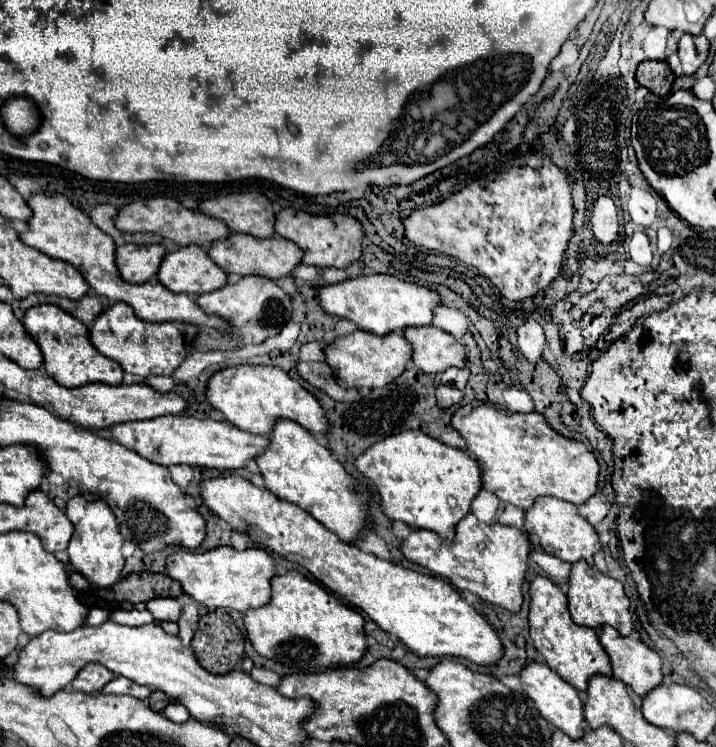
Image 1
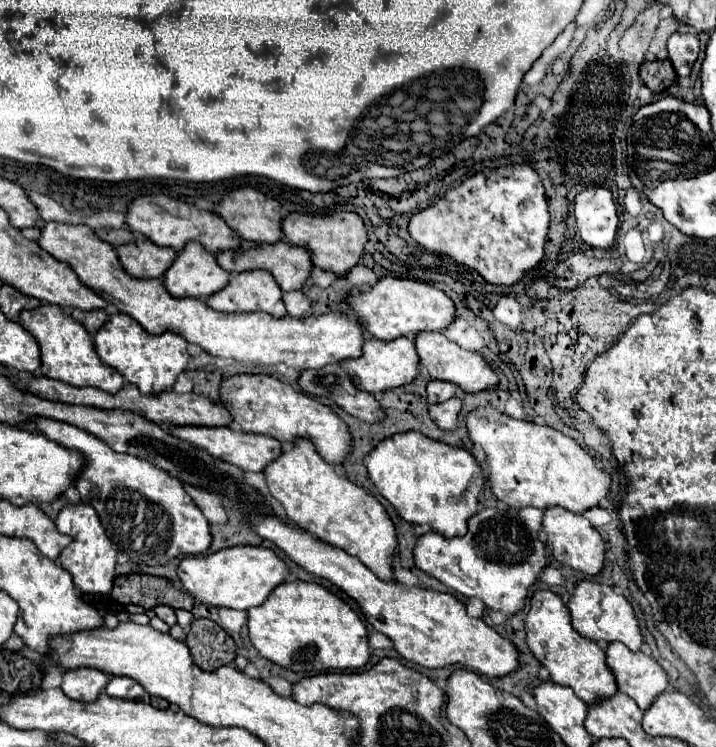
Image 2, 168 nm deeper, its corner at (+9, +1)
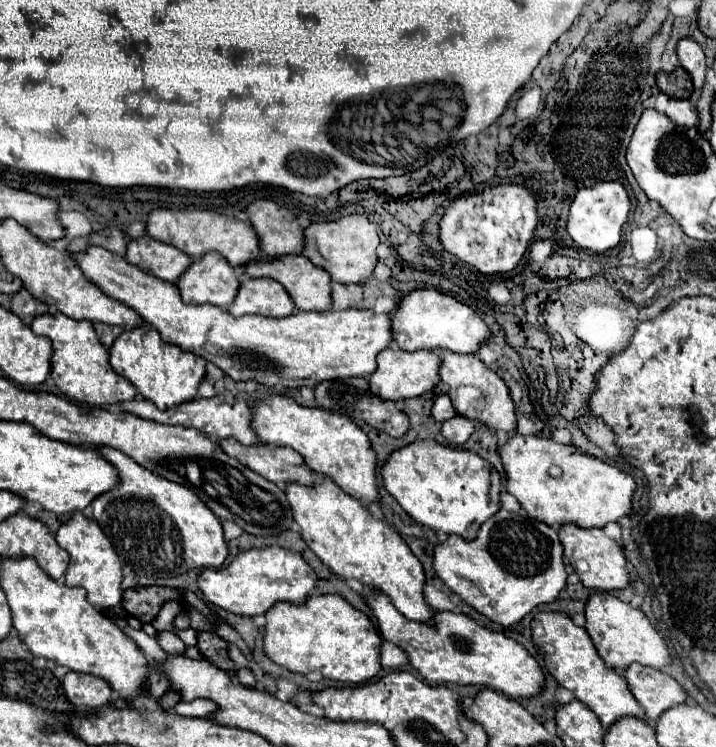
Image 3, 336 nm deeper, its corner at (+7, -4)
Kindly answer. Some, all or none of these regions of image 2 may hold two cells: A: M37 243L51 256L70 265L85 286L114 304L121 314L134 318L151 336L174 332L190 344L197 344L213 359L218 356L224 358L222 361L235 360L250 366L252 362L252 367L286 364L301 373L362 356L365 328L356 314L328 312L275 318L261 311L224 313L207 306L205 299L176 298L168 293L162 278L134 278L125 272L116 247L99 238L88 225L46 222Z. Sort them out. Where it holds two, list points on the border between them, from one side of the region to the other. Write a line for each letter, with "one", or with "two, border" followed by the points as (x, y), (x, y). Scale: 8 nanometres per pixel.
A: one

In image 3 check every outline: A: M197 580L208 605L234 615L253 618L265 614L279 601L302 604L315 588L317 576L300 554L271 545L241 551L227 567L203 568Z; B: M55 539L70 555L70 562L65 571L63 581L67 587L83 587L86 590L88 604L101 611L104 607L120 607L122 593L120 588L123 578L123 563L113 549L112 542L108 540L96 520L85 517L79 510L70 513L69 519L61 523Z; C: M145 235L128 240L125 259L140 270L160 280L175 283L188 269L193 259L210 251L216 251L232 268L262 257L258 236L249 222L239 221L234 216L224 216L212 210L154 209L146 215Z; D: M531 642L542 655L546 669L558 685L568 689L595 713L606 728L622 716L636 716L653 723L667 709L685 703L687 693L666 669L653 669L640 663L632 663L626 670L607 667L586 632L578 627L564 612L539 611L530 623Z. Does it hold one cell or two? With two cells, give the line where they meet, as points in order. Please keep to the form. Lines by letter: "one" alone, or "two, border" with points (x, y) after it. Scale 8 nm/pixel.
A: one
B: one
C: two, border (145, 235), (147, 234), (156, 240), (172, 244), (192, 259)
D: two, border (622, 671), (621, 674), (627, 687), (646, 718)

